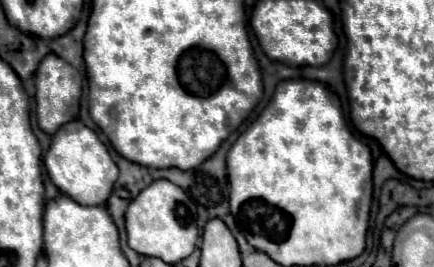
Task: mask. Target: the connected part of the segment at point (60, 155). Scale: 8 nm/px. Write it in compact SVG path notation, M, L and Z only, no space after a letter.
M72 120L60 128L60 132L54 134L52 146L44 156L44 166L48 170L48 176L52 184L72 196L78 204L84 206L102 206L106 204L114 182L118 180L118 166L112 162L108 148L100 142L94 130L84 126L80 120Z

